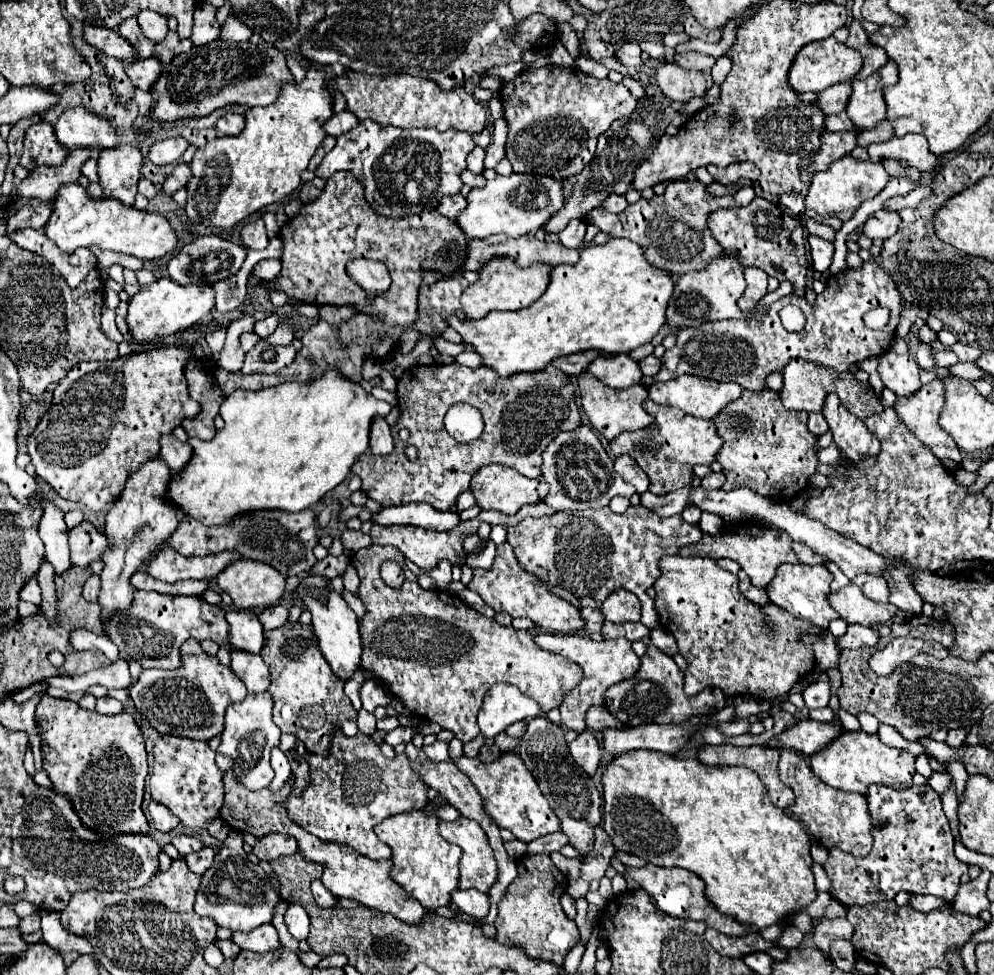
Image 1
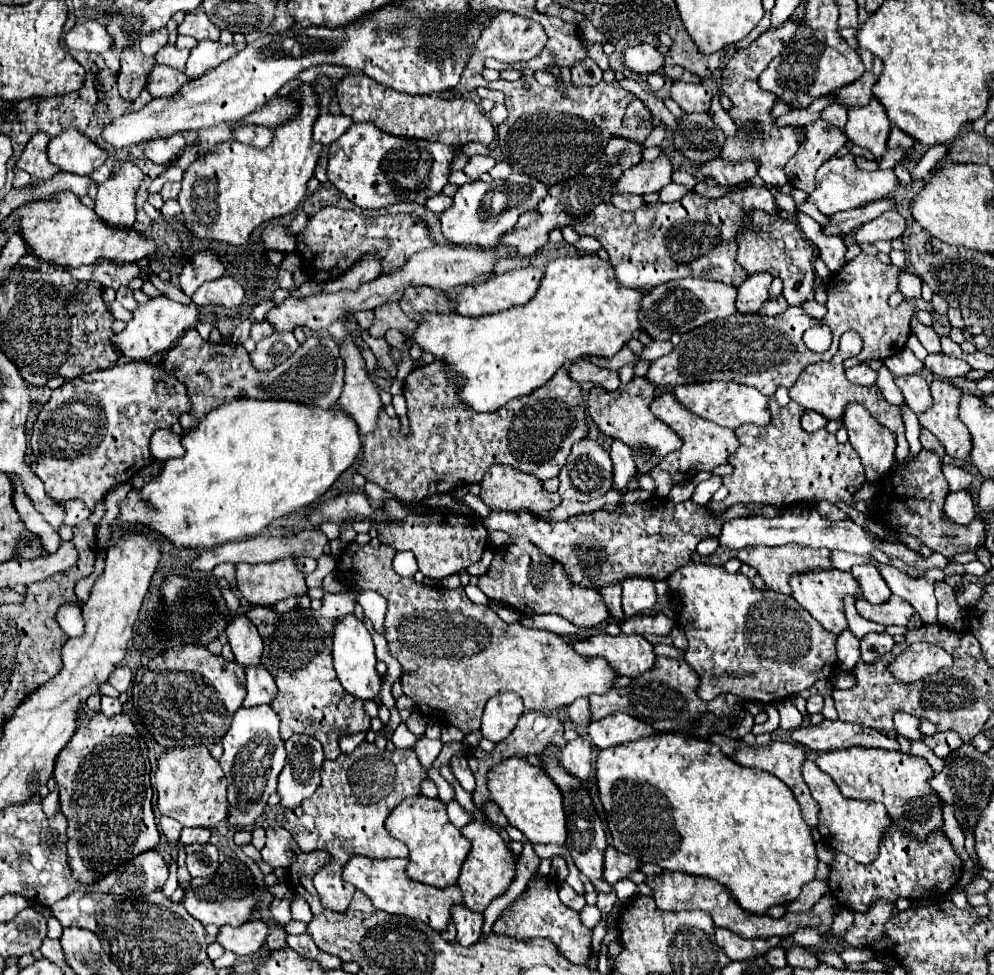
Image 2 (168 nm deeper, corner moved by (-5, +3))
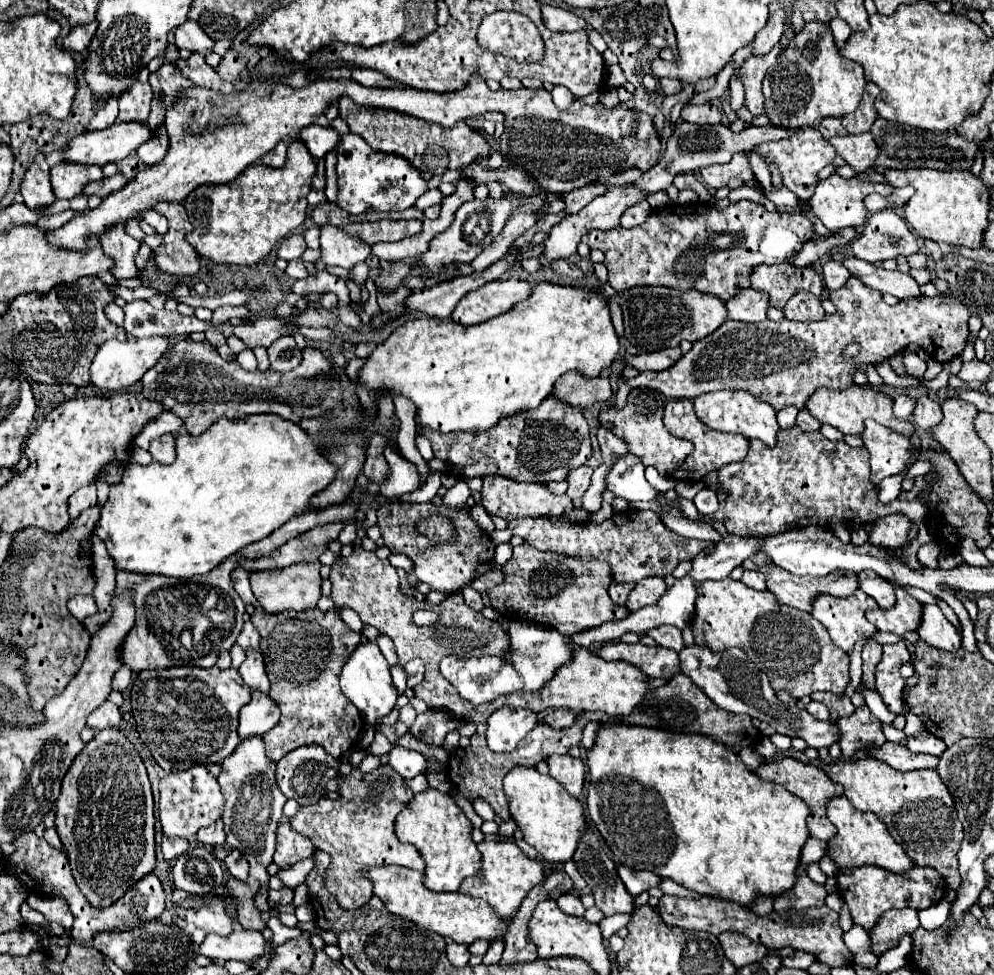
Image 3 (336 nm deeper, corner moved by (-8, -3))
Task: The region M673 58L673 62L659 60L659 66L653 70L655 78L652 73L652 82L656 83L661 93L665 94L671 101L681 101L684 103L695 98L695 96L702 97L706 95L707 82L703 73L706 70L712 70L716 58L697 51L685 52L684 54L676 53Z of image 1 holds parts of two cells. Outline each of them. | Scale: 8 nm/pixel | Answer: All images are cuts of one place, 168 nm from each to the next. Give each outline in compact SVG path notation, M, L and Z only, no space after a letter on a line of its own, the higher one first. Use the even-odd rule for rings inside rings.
M685 52L684 54L676 53L673 56L674 61L680 66L684 66L688 69L697 69L699 71L705 72L706 70L712 70L716 58L710 56L709 54L702 54L701 52Z
M659 60L659 66L653 70L652 82L661 93L671 101L687 102L707 93L707 82L703 71L688 69L677 62Z

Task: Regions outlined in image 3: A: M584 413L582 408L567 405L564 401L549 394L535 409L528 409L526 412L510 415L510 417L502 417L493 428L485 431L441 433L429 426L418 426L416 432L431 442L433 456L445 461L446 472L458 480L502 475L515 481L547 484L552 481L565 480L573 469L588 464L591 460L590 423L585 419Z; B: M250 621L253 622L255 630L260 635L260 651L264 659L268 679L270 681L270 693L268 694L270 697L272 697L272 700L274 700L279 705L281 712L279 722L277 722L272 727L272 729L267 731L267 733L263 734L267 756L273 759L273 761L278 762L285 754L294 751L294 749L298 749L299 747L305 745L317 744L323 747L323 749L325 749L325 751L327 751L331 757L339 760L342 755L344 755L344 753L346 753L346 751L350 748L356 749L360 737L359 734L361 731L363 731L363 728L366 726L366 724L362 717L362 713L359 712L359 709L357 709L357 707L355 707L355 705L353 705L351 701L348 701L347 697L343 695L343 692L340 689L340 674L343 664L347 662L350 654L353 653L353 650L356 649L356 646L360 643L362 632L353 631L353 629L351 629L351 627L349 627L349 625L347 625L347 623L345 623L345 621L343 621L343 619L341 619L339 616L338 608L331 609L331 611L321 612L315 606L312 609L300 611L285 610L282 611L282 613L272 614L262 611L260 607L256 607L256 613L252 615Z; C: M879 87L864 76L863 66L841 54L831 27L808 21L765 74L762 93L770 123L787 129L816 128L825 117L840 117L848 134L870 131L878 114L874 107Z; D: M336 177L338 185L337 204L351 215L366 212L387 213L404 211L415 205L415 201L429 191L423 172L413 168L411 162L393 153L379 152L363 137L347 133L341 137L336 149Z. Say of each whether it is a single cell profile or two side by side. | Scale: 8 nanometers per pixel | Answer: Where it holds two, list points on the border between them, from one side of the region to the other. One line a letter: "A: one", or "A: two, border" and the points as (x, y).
A: one
B: one
C: two, border (867, 81), (858, 105), (851, 112), (840, 117)
D: one

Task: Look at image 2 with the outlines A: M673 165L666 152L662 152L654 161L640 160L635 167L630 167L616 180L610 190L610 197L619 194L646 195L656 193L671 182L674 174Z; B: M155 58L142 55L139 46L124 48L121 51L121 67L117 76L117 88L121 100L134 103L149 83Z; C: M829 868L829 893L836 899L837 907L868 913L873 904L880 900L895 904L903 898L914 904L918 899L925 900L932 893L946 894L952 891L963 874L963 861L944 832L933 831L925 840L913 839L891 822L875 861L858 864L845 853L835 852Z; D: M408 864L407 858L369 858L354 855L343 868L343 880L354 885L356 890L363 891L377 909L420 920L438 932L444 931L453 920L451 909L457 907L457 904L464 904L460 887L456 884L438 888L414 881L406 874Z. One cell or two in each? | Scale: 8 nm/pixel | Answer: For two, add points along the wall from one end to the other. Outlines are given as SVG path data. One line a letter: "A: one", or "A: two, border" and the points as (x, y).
A: one
B: one
C: one
D: one

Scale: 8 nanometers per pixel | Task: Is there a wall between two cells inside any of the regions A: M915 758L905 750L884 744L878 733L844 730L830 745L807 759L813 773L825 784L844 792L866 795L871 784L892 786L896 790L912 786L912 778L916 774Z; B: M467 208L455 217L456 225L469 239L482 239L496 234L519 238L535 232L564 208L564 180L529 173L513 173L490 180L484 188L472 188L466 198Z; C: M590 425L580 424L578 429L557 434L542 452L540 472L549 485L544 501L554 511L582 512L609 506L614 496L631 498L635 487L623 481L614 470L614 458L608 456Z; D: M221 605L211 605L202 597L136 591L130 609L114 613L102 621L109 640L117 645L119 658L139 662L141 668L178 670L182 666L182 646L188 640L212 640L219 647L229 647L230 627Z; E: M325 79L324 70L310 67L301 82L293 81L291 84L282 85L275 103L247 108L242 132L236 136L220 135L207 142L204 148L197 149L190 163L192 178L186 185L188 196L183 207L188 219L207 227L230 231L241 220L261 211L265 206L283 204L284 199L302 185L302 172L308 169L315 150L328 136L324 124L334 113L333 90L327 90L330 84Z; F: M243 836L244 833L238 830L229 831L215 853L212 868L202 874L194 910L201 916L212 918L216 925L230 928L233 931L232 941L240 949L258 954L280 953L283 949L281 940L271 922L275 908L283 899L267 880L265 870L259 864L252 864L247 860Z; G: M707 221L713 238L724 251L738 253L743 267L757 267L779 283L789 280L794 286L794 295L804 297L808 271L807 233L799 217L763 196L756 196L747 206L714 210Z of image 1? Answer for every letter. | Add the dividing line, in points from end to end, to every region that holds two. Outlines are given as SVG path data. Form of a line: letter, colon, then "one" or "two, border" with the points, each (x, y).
A: one
B: one
C: one
D: one
E: one
F: two, border (270, 923), (263, 922), (246, 932), (233, 931)
G: one

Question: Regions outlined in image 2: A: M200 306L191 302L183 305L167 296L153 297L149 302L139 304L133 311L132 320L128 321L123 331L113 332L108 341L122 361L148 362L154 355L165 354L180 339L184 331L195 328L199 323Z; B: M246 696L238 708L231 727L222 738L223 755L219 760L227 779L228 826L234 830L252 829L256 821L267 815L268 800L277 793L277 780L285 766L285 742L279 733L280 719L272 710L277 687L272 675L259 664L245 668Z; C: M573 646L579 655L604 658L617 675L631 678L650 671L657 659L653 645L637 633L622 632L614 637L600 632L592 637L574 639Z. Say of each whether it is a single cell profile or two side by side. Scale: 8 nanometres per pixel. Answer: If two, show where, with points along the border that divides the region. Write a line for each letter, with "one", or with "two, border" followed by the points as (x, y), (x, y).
A: one
B: two, border (270, 705), (264, 703), (250, 707), (241, 706)
C: one

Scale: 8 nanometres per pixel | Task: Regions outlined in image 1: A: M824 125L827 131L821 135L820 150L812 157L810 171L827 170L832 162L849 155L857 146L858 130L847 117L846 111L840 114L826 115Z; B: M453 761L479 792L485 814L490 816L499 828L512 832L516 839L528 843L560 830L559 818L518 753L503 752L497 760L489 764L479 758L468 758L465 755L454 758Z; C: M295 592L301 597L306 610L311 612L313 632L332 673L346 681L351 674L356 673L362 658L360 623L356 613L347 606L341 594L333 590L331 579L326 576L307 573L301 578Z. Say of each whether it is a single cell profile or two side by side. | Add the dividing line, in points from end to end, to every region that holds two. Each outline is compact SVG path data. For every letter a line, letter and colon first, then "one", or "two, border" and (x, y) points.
A: two, border (855, 128), (842, 131), (827, 131)
B: one
C: one

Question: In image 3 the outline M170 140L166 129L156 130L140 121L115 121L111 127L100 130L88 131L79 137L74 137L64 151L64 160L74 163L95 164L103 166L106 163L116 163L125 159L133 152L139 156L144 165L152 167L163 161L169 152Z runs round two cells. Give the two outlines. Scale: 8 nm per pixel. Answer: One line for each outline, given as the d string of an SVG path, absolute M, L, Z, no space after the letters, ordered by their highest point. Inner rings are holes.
M115 121L111 127L100 130L88 131L79 137L74 137L64 151L64 160L74 163L95 164L103 166L106 163L116 163L136 152L139 146L146 144L157 135L158 130L152 129L147 122L140 121Z
M163 127L158 129L157 135L147 141L146 144L142 144L137 149L137 155L144 165L152 167L158 165L159 162L163 161L167 152L169 152L170 140L166 129Z

